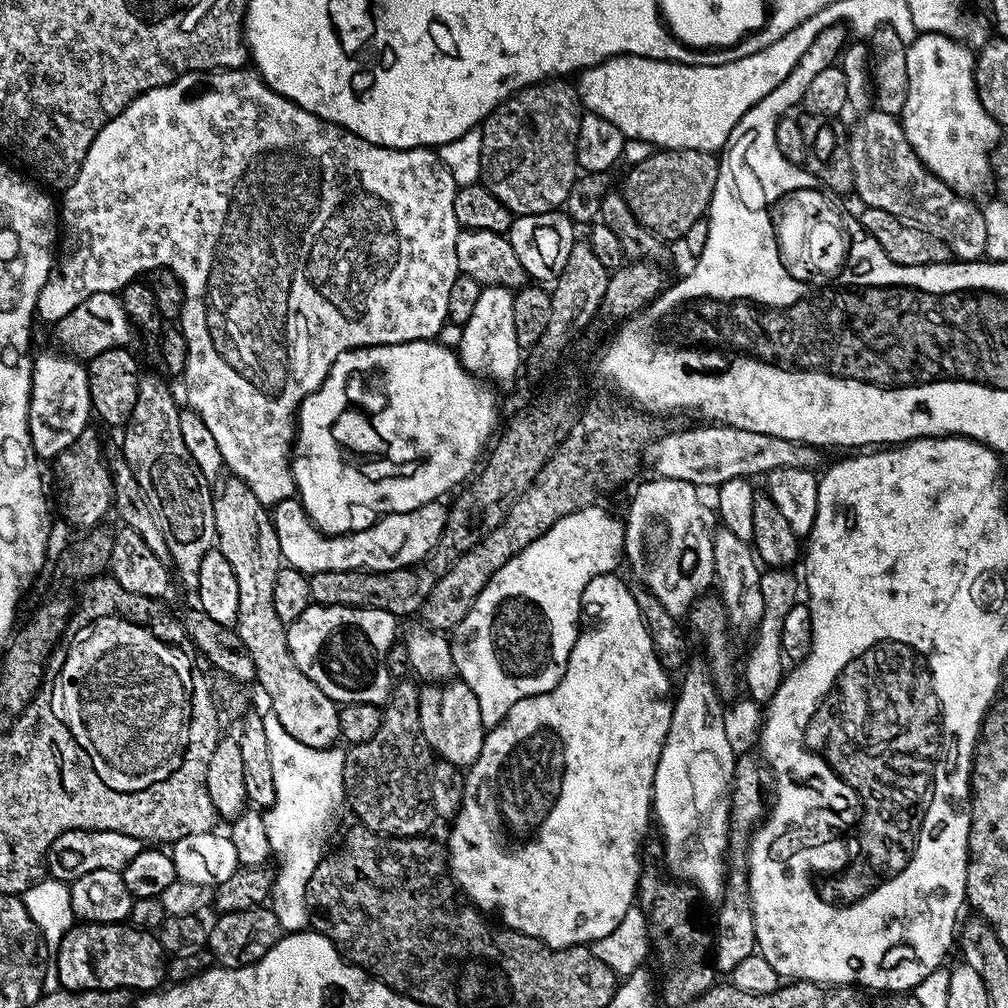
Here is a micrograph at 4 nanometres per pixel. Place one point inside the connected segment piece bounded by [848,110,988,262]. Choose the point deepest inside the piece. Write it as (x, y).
(889, 176)

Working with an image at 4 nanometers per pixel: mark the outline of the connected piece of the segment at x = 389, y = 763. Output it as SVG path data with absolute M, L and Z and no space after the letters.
M400 682L393 687L392 695L389 696L387 704L382 708L382 726L378 726L378 734L374 734L374 738L370 738L370 742L362 742L361 744L351 745L344 752L344 794L346 797L347 807L352 807L352 812L357 816L359 823L363 827L368 828L371 832L379 832L382 836L422 836L429 830L428 827L432 823L437 823L438 817L432 799L430 798L430 778L432 777L432 766L434 763L434 753L428 747L426 738L422 734L422 722L418 718L418 698L420 693L417 685L404 685L406 683Z

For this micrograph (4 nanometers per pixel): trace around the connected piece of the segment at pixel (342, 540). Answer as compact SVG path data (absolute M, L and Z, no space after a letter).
M299 499L278 502L271 509L272 525L278 534L278 546L283 563L299 572L322 570L358 570L359 572L393 572L423 564L432 555L442 538L448 508L440 500L418 506L409 512L390 512L381 515L369 528L330 536L312 523Z

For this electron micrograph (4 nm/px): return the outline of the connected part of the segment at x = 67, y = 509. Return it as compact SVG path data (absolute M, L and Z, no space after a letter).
M89 426L74 438L74 442L55 457L54 465L60 471L64 483L64 516L76 528L89 530L101 523L103 516L113 511L112 478L108 468L105 445L100 445L100 436Z

